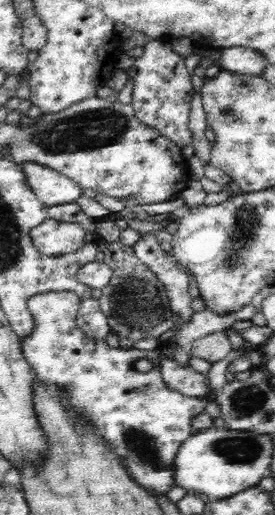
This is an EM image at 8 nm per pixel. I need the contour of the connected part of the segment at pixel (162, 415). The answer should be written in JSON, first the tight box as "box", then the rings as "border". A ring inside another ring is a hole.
{"box":[21,292,211,497],"border":[[[72,292],[44,293],[32,298],[28,306],[36,318],[36,329],[21,340],[24,357],[38,378],[66,390],[66,398],[70,400],[68,403],[70,414],[76,418],[82,414],[82,418],[90,420],[97,426],[97,435],[107,439],[115,453],[118,453],[122,459],[126,457],[124,465],[128,465],[128,473],[132,473],[132,477],[136,477],[136,481],[140,481],[144,489],[155,497],[166,496],[170,487],[173,487],[173,479],[171,479],[173,458],[176,457],[181,442],[194,433],[192,419],[200,413],[205,413],[204,409],[211,397],[183,396],[165,387],[164,380],[161,379],[161,359],[155,349],[142,350],[133,346],[131,348],[118,346],[114,349],[106,340],[100,341],[84,335],[76,323],[80,305],[80,297],[76,297]],[[143,357],[153,362],[153,367],[148,372],[138,372],[133,367],[133,364]]]}

